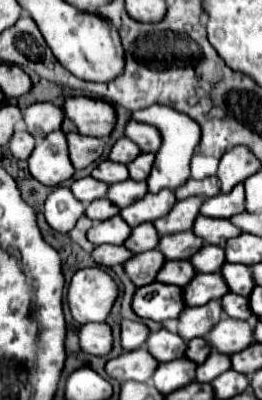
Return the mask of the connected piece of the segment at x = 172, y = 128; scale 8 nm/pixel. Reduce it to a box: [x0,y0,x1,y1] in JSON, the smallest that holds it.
[134,104,200,194]

